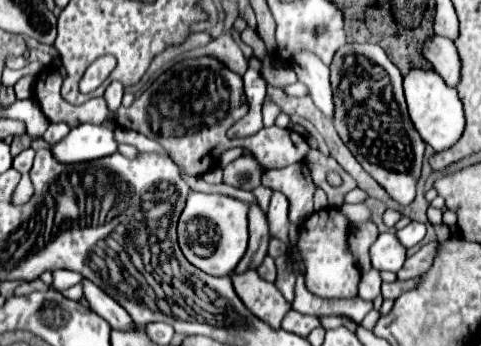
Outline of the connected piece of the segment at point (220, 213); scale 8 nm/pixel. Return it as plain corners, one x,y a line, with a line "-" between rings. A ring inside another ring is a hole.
191,191
189,197
187,197
187,205
185,205
185,209
183,209
181,219
178,220
177,225
178,243
181,245
181,249
183,249
183,255
187,257
187,261
193,263
193,265
197,265
201,271
205,271
209,275
215,275
215,277
229,275
235,269
235,265
241,261
241,257
245,255
245,249
247,249
247,239
249,239
247,215
249,215
249,205
243,203
243,201
239,201
239,199
233,199
229,195
207,195
207,193
-
189,217
205,217
211,223
215,223
217,233
219,233
219,241
217,241
217,247
215,247
213,255
198,257
191,250
186,234

